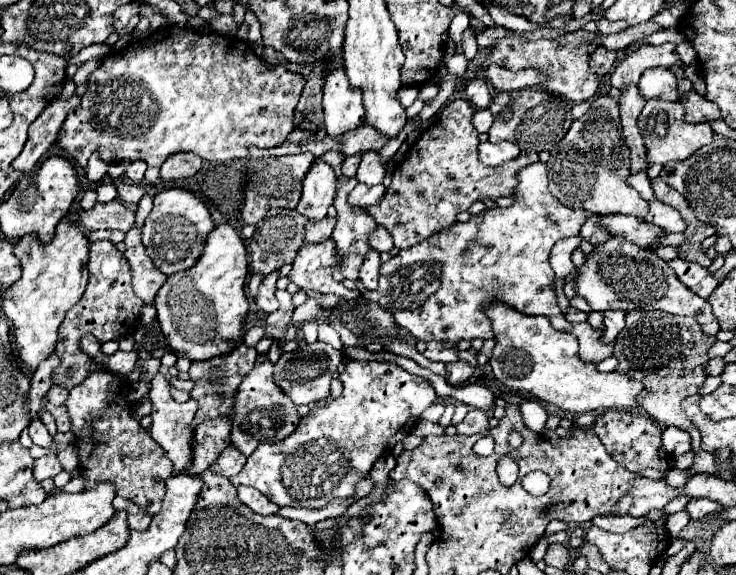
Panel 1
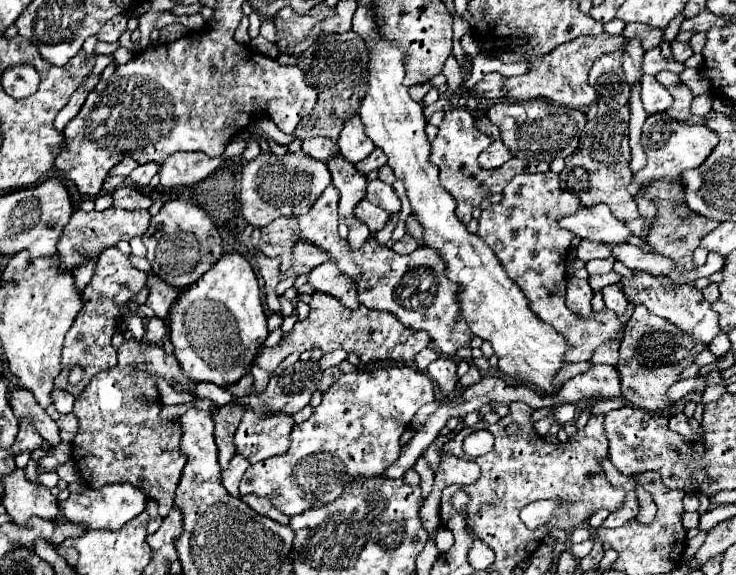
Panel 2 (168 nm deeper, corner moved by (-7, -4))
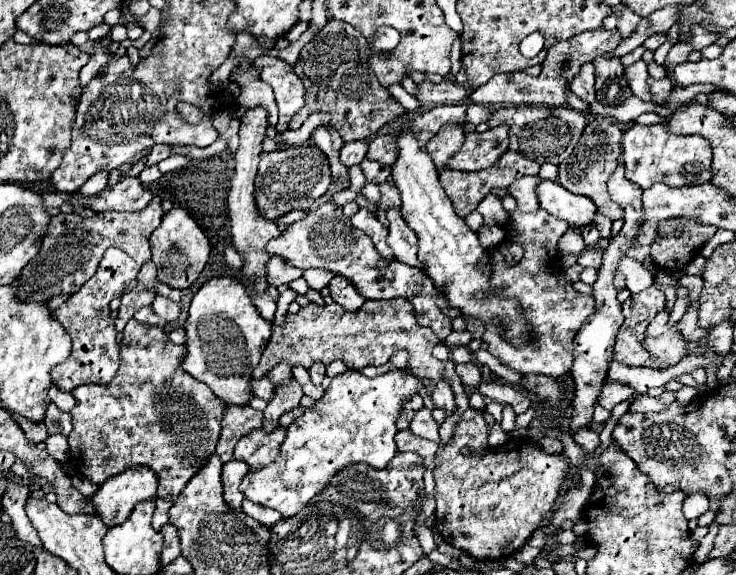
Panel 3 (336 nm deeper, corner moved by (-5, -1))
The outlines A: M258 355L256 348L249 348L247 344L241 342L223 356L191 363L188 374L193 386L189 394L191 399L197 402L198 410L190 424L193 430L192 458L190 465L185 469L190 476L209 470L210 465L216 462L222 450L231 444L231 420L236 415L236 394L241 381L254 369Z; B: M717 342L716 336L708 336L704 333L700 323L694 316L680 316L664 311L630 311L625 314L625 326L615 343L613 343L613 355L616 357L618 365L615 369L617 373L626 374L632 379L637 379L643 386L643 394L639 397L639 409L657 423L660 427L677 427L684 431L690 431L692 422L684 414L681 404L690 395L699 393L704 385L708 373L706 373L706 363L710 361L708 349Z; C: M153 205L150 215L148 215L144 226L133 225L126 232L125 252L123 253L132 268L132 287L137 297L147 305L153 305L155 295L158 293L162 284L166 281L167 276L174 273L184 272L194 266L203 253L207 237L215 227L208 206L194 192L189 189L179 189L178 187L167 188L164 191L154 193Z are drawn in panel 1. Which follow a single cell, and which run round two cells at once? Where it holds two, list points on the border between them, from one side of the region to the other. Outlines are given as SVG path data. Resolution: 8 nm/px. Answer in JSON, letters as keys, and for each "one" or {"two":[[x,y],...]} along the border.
{"A":{"two":[[230,420],[225,416],[215,416],[204,420],[195,430]]},"B":"one","C":{"two":[[143,227],[140,239],[145,251],[152,263],[166,276]]}}

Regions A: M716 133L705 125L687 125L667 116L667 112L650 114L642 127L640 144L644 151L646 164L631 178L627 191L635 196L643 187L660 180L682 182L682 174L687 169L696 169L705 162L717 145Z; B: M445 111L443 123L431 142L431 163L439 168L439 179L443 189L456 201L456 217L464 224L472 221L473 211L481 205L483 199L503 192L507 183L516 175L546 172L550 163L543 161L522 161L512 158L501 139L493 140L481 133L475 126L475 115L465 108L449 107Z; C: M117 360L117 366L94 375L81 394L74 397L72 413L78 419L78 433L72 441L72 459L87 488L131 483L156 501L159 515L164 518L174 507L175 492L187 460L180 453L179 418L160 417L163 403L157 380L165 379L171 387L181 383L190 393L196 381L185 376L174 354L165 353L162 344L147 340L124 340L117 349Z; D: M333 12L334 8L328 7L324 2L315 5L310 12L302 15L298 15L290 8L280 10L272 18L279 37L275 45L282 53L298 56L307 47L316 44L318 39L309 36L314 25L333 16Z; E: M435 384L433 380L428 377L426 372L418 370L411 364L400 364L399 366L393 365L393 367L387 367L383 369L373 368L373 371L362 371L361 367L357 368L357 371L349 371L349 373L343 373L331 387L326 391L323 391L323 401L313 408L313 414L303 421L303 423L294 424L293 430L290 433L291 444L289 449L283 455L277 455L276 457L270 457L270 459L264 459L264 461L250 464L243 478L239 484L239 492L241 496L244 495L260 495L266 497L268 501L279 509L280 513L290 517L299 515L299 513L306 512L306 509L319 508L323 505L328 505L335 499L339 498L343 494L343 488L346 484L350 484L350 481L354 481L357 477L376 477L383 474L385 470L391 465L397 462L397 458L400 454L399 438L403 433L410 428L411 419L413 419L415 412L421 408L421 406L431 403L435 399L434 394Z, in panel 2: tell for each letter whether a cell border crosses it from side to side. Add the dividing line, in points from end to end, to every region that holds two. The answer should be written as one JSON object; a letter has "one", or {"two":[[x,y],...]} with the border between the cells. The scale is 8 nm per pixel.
{"A":"one","B":{"two":[[492,142],[477,157],[477,163],[482,168],[498,167],[511,158]]},"C":"one","D":"one","E":"one"}

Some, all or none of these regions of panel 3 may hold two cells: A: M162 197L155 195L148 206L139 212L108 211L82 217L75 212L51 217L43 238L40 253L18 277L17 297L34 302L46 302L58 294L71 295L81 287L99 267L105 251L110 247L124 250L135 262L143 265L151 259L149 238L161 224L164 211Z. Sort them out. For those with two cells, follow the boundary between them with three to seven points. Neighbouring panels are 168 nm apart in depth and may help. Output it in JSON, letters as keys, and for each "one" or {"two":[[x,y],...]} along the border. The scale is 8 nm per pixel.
{"A":"one"}

